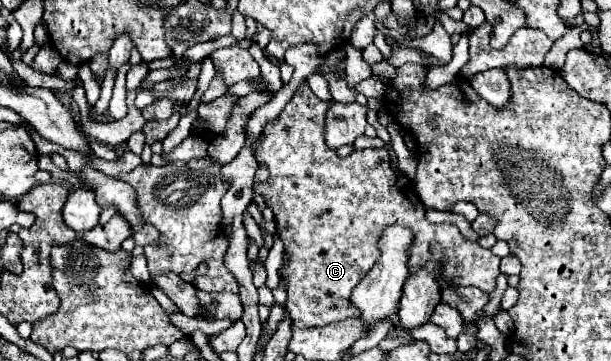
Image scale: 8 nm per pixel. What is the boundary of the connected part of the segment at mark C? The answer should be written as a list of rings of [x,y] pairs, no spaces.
[[[307,81],[299,85],[293,99],[285,105],[281,115],[263,127],[263,139],[255,149],[255,159],[259,165],[265,165],[269,178],[256,184],[256,192],[273,209],[276,221],[276,234],[285,243],[285,253],[289,255],[289,263],[281,271],[281,279],[287,283],[287,303],[285,309],[291,313],[295,327],[323,327],[335,321],[343,321],[349,317],[357,317],[357,307],[349,303],[353,287],[365,277],[367,271],[379,259],[379,237],[381,231],[389,225],[403,225],[415,233],[415,241],[411,247],[409,269],[417,271],[425,261],[441,261],[443,279],[455,281],[457,285],[475,285],[487,293],[495,289],[495,279],[499,271],[499,257],[495,257],[489,249],[483,249],[475,241],[463,239],[461,231],[449,223],[433,225],[425,219],[425,207],[413,191],[413,183],[399,171],[391,169],[387,147],[383,149],[361,149],[353,151],[347,157],[339,157],[335,149],[329,149],[325,143],[325,115],[331,105],[317,99],[309,89]]]

